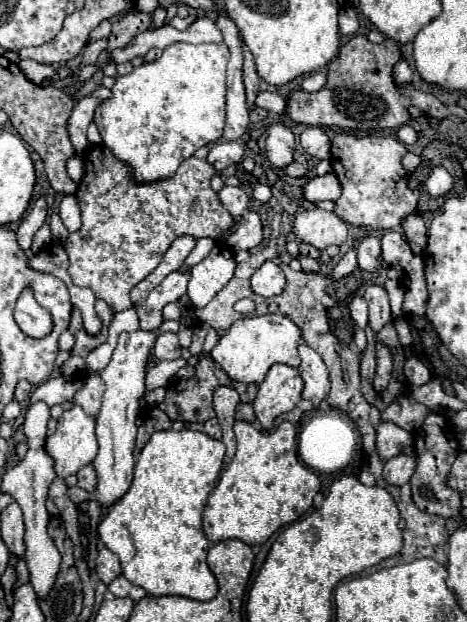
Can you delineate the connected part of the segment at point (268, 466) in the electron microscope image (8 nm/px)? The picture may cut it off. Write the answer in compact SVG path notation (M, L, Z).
M235 422L235 438L237 438L237 452L223 472L219 484L209 494L205 510L203 510L203 532L209 542L221 542L229 538L237 538L249 546L261 546L269 540L273 532L281 526L299 520L311 506L313 496L319 492L319 478L301 464L297 456L297 432L293 424L281 422L275 432L261 432L249 422Z

